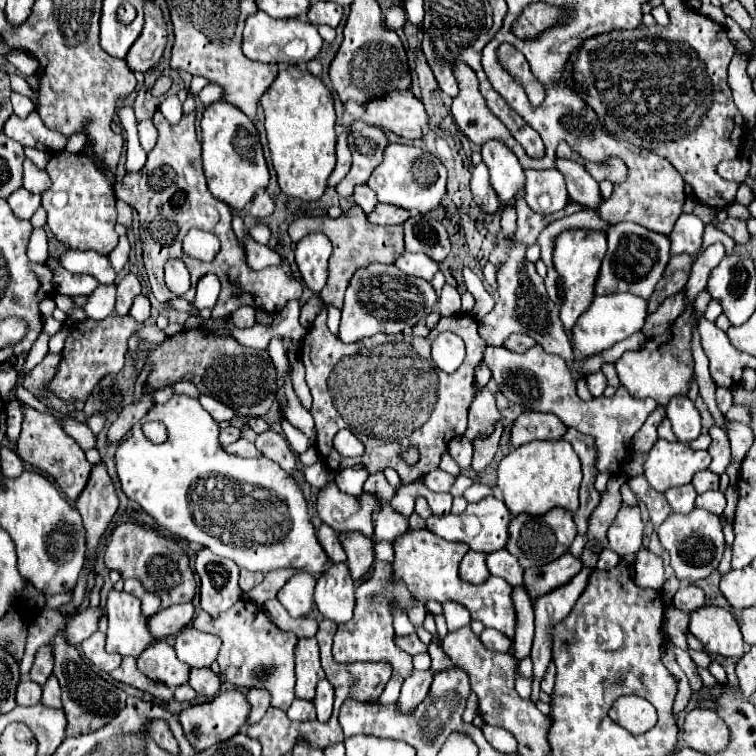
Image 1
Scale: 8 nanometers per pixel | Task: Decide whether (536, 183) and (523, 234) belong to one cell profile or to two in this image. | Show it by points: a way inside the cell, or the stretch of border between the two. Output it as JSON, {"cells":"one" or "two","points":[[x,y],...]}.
{"cells":"two","points":[[523,196],[524,199],[527,201],[527,204],[535,212],[544,215],[552,214],[558,212],[559,210],[562,210],[570,201]]}

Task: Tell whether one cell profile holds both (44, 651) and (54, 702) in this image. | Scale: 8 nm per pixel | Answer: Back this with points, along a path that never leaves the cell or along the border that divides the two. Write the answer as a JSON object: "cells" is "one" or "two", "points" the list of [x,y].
{"cells":"two","points":[[42,687],[47,683],[47,680],[49,680],[49,678],[52,675]]}

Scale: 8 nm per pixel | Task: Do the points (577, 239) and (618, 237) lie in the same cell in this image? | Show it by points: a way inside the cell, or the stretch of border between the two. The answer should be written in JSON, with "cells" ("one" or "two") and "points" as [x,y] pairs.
{"cells":"two","points":[[594,295],[594,283],[597,281],[597,276],[599,275],[599,270],[601,269],[601,264],[608,248],[608,238],[606,235],[606,231]]}

